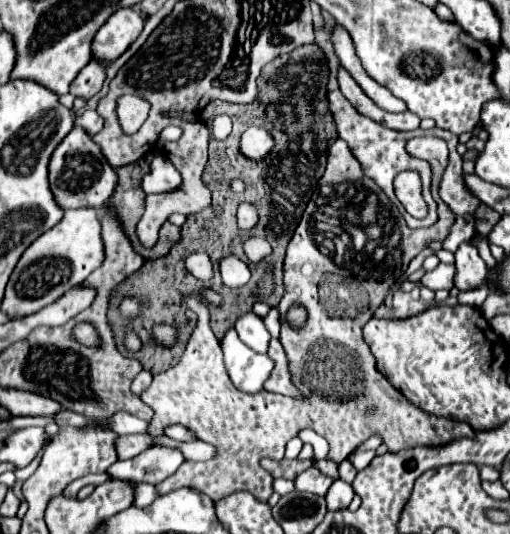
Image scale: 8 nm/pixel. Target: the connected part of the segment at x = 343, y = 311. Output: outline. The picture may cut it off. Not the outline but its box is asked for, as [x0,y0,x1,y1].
[140,135,472,501]

